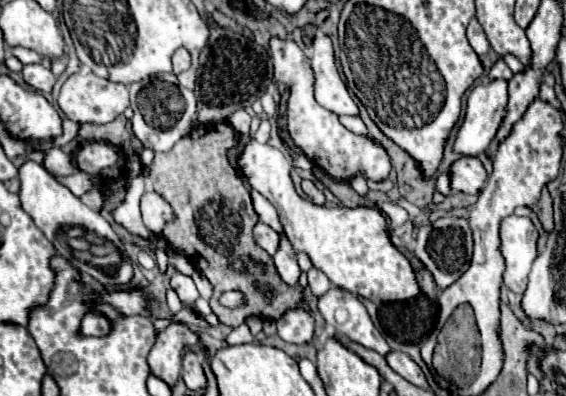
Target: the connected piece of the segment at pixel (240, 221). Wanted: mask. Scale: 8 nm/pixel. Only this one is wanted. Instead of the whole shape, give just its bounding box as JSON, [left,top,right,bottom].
[150,122,302,328]

